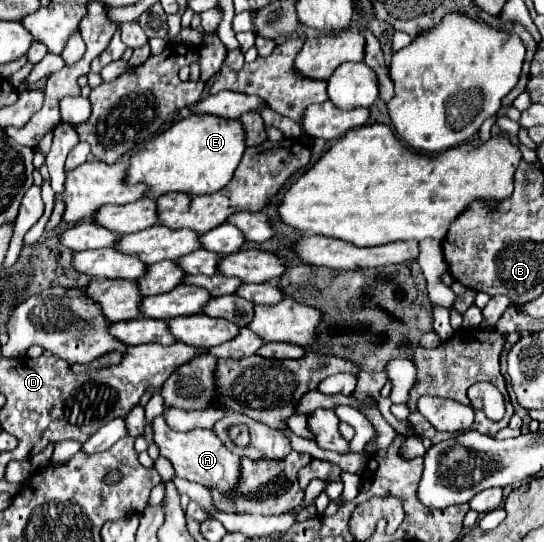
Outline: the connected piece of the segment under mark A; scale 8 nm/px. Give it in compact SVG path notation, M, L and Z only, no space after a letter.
M160 415L152 421L152 433L154 433L154 443L160 449L160 455L166 457L174 465L178 477L200 483L208 489L216 487L216 489L222 489L222 491L230 491L238 483L238 459L240 457L230 453L212 429L174 431L166 425L164 417Z

